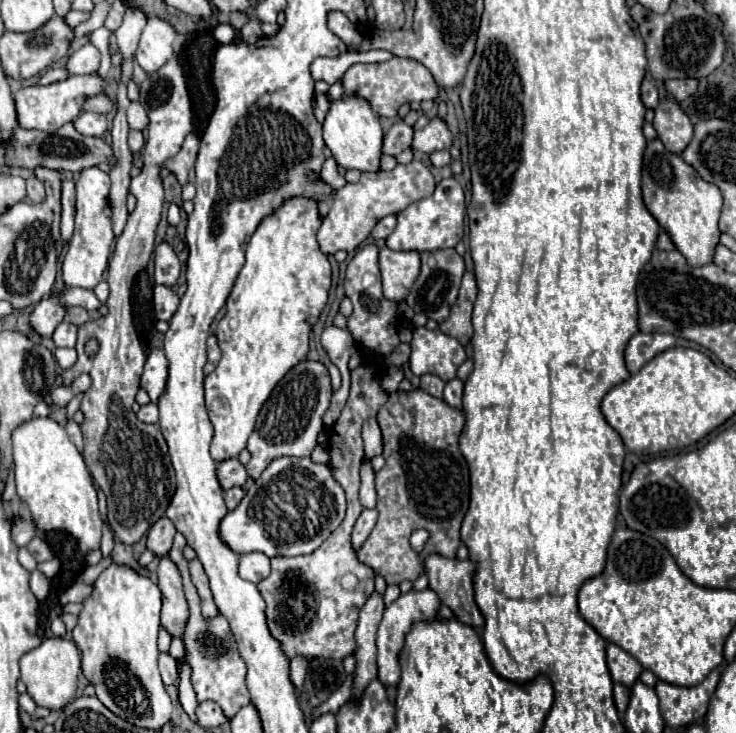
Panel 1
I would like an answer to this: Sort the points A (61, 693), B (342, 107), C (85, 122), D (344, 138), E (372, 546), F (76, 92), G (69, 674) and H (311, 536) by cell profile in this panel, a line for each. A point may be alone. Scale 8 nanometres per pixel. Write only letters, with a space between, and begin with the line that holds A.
A G
B D
C
E
F
H

